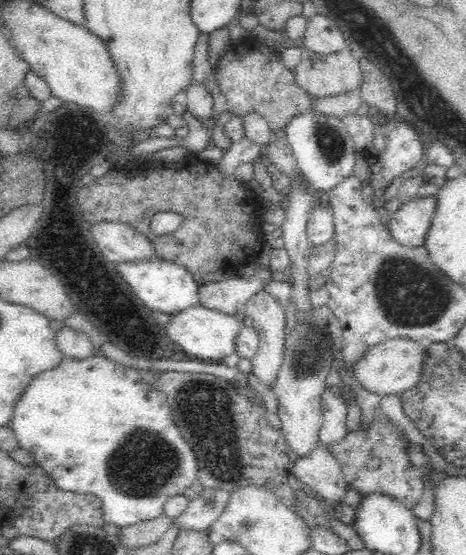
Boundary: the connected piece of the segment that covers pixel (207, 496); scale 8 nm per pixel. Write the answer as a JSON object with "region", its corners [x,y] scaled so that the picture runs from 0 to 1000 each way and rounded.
{"region":[[[438,881],[431,894],[412,899],[406,915],[369,939],[382,942],[386,953],[442,955],[481,924],[498,894],[500,890],[485,883]]]}

